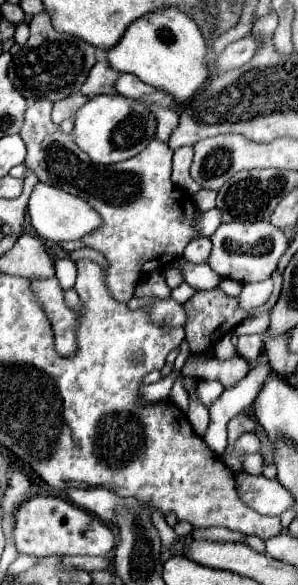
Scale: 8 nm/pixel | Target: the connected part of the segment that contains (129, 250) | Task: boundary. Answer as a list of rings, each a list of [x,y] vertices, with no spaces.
[[[44,99],[30,101],[30,105],[26,109],[26,119],[20,129],[20,137],[28,149],[24,165],[30,167],[42,183],[52,183],[66,193],[78,195],[88,205],[92,205],[92,209],[96,209],[100,213],[100,217],[102,217],[100,229],[94,229],[88,237],[82,237],[80,241],[86,247],[100,251],[106,257],[106,261],[108,261],[108,267],[104,269],[106,287],[116,301],[128,303],[132,299],[134,287],[138,285],[138,281],[144,273],[152,273],[152,271],[162,269],[162,267],[170,265],[172,261],[180,259],[186,245],[190,241],[194,241],[196,237],[200,237],[200,231],[196,225],[200,211],[196,209],[196,205],[192,203],[192,199],[186,191],[174,187],[174,183],[170,179],[172,149],[166,143],[152,139],[142,153],[138,153],[136,157],[132,157],[128,161],[122,161],[116,165],[92,165],[88,155],[84,151],[80,151],[78,145],[74,143],[74,137],[62,133],[60,127],[52,123],[50,109],[52,109],[52,103],[44,101]]]

